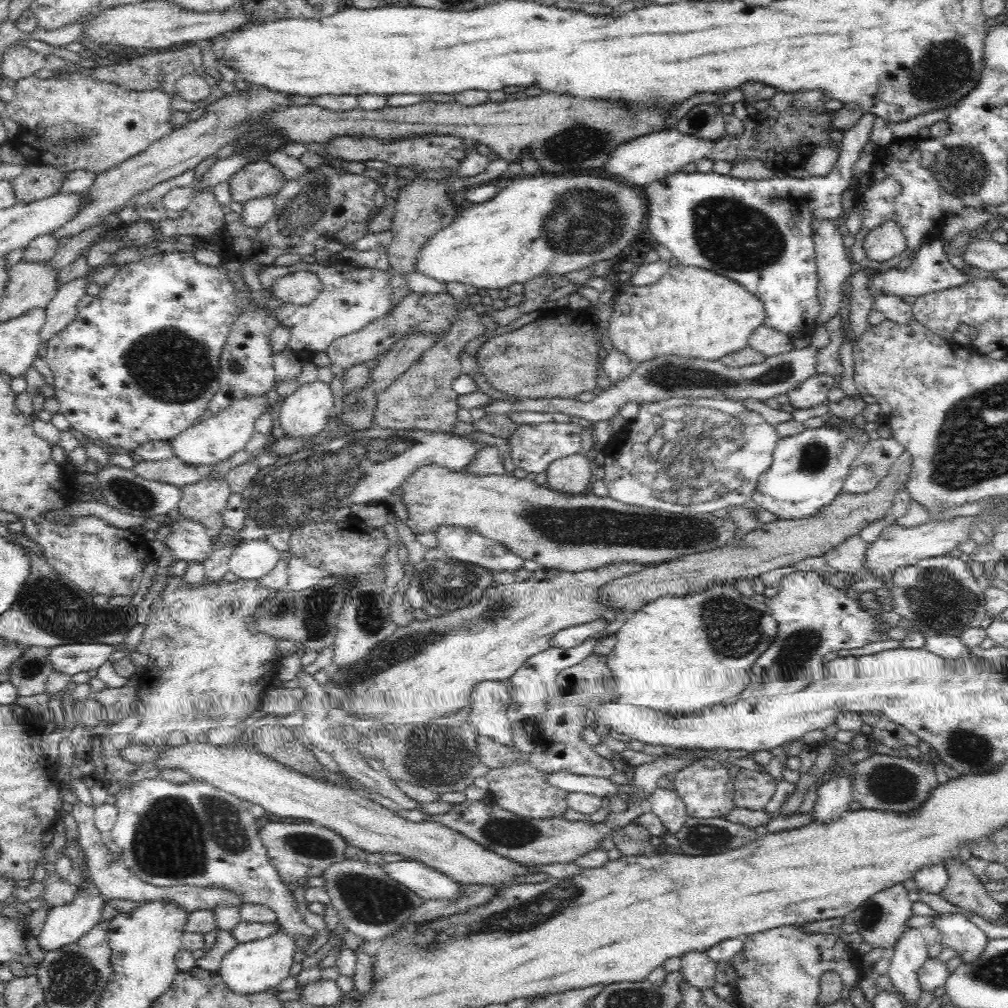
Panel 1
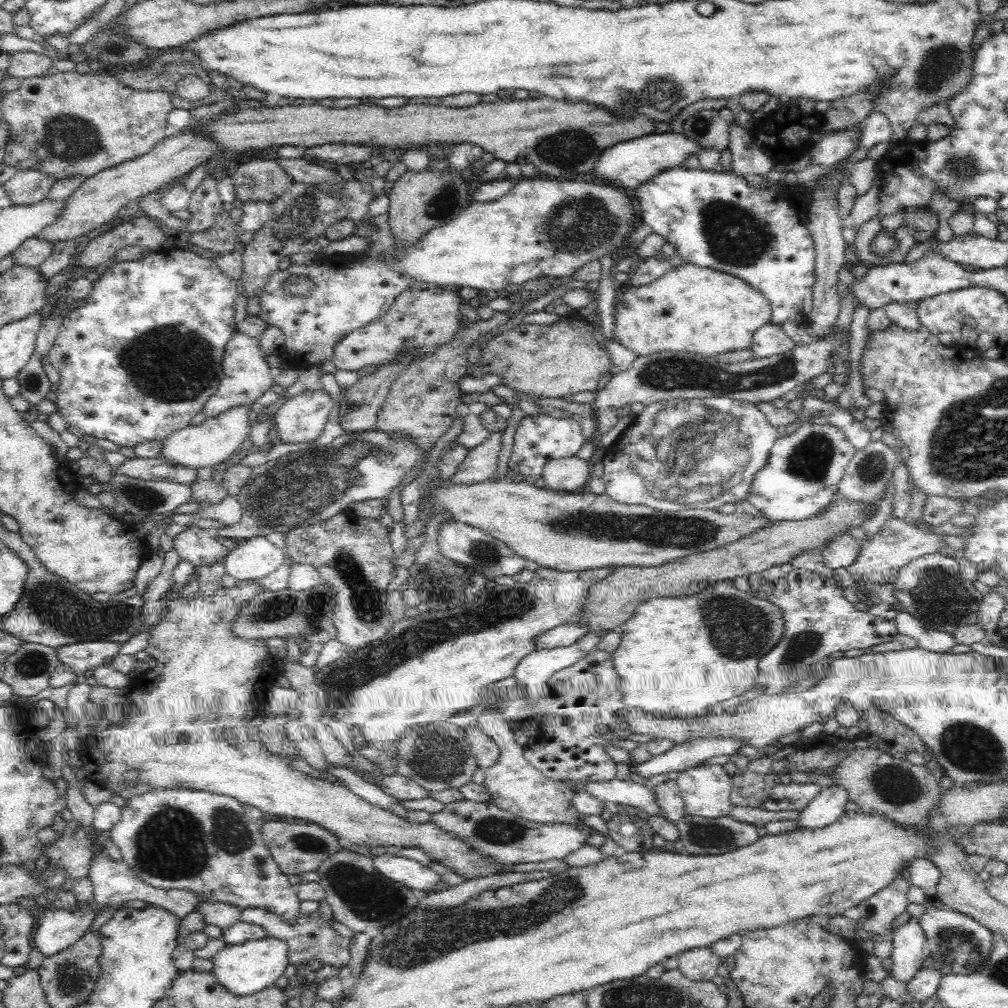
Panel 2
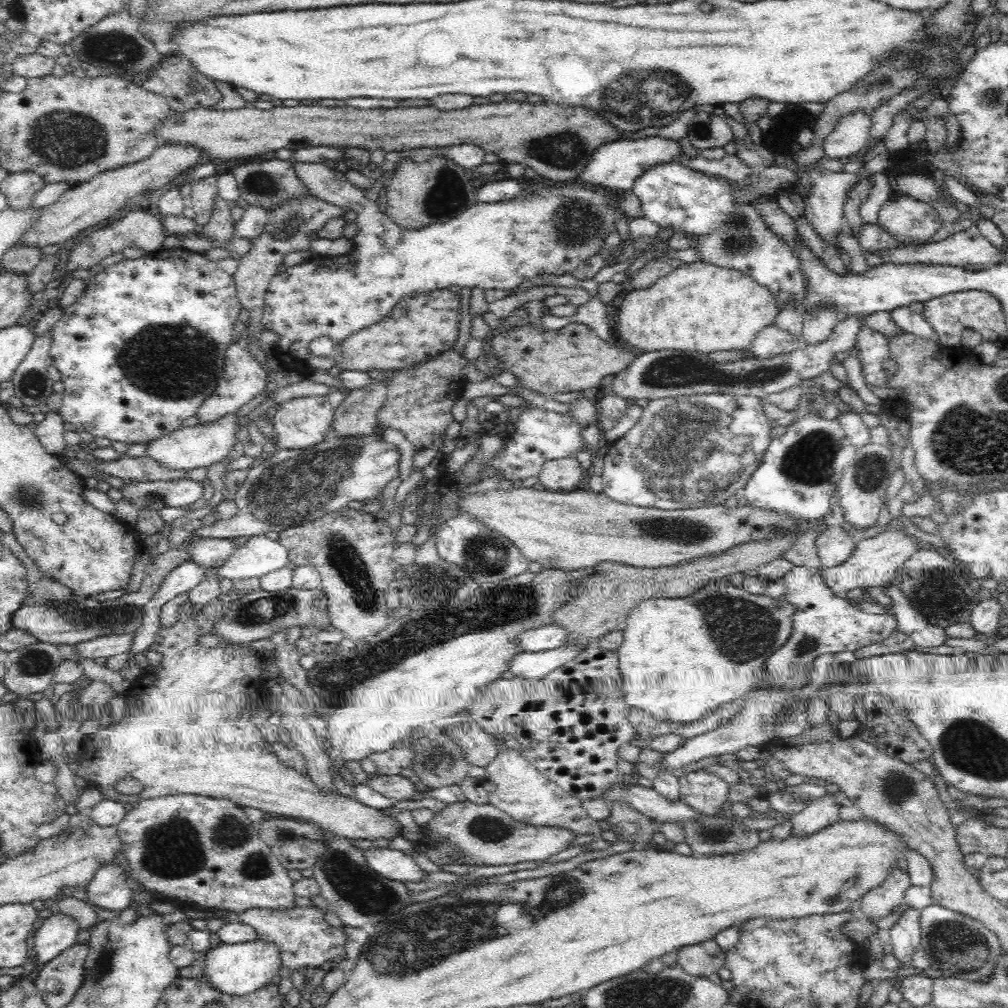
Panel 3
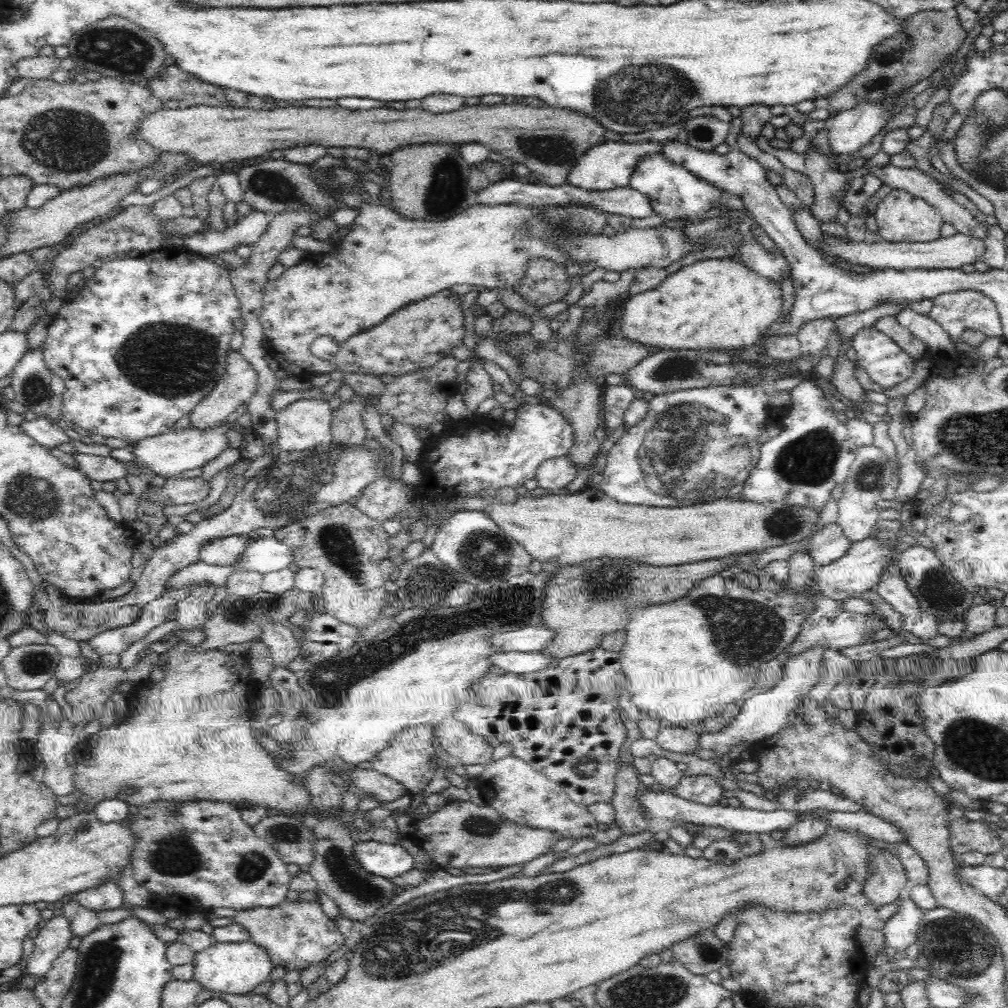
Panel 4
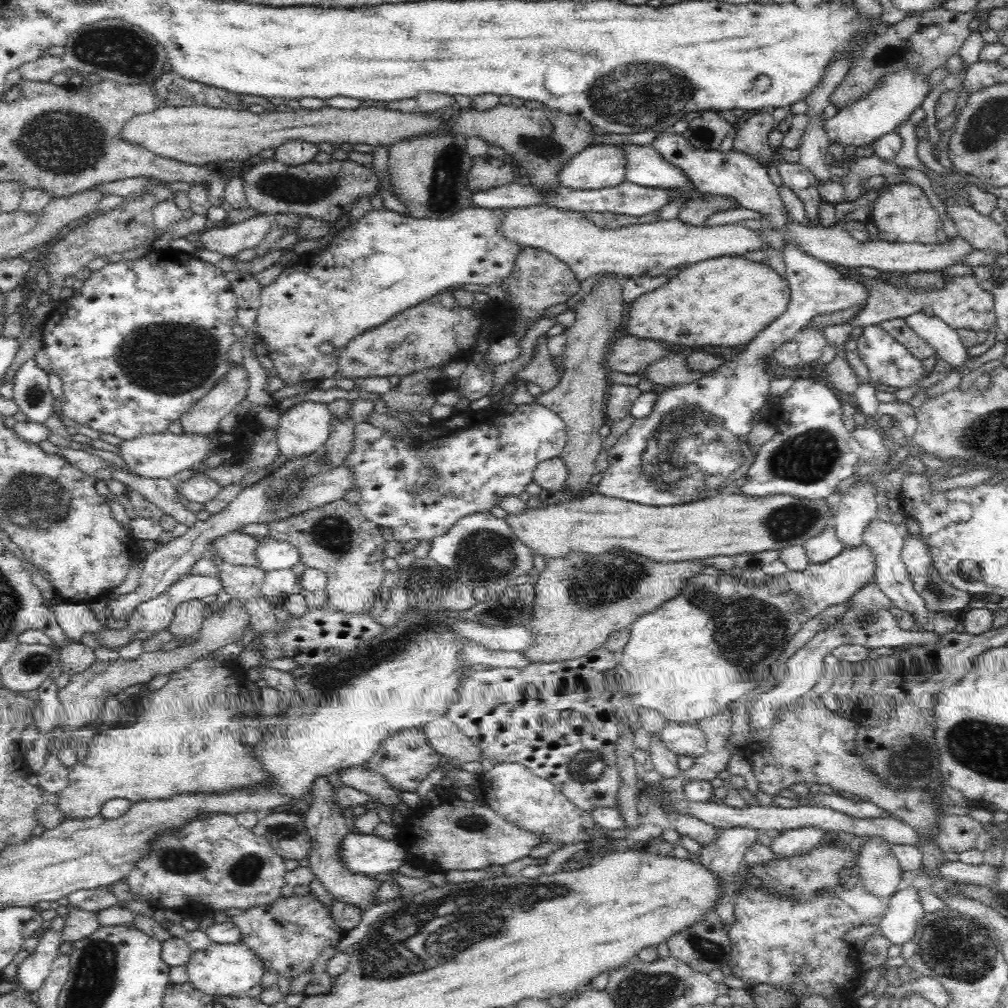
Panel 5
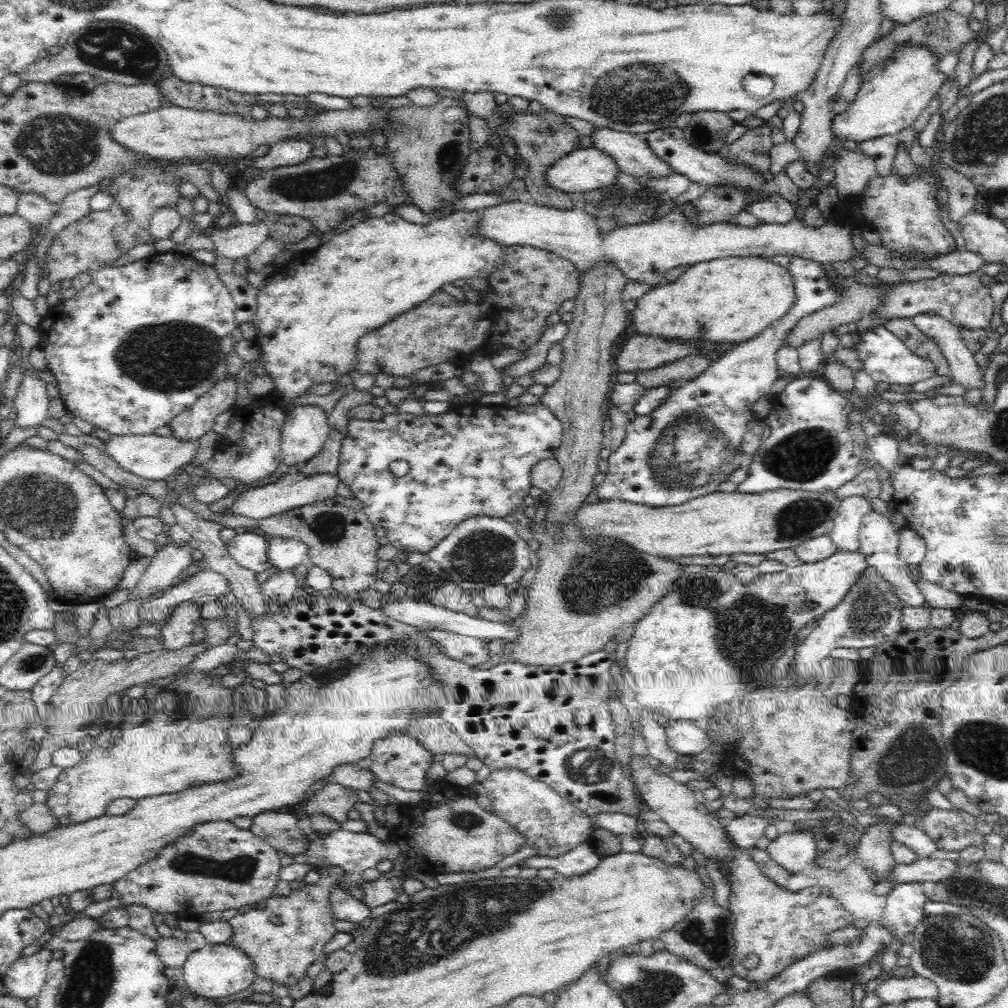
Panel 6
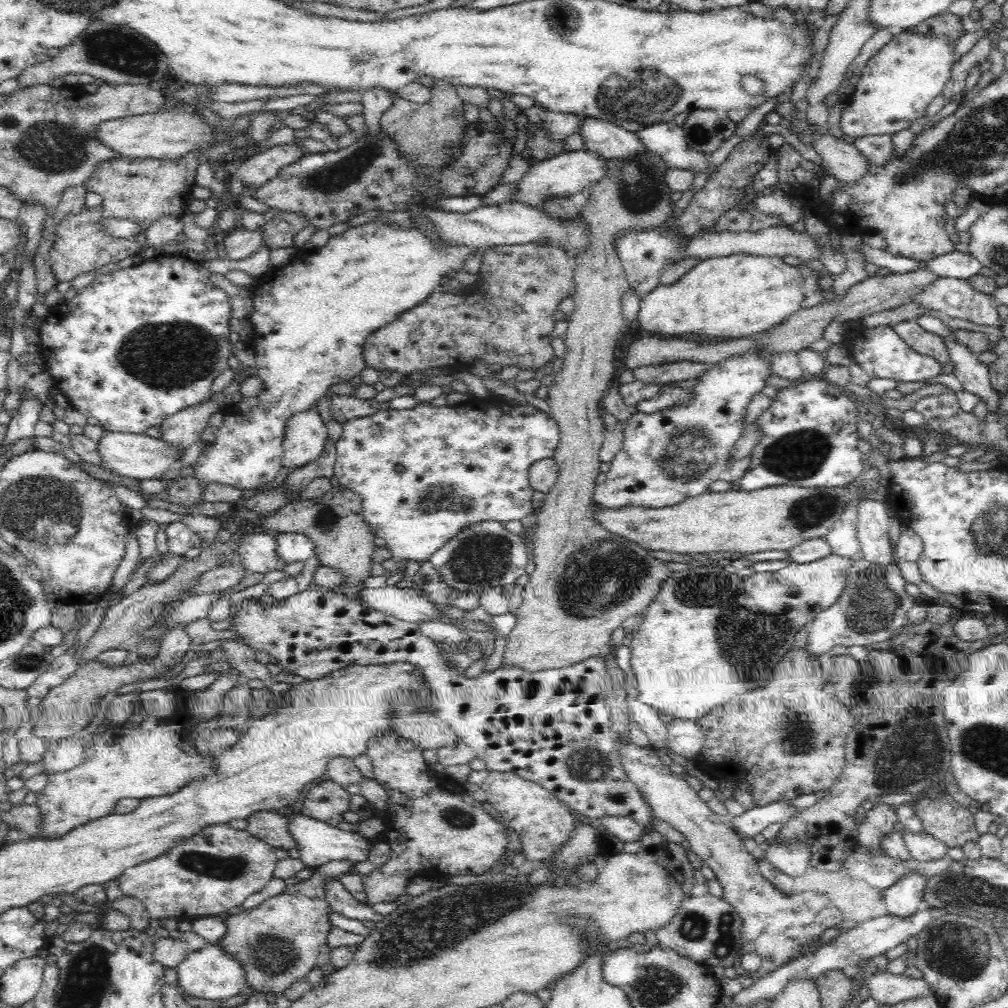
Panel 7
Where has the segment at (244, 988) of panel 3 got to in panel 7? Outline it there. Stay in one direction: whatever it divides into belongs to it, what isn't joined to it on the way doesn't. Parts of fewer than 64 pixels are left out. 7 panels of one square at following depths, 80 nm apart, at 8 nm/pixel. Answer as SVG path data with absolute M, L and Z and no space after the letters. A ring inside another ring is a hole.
M207 944L197 951L189 951L186 958L175 968L179 978L179 989L193 1003L201 999L224 1000L240 994L247 985L243 966L219 945Z

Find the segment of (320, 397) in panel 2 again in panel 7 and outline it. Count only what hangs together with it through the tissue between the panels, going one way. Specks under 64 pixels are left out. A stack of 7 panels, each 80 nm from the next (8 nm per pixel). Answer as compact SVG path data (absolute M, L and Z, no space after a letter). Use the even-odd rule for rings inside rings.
M316 407L292 414L284 428L283 466L298 469L317 460L328 438L325 422Z

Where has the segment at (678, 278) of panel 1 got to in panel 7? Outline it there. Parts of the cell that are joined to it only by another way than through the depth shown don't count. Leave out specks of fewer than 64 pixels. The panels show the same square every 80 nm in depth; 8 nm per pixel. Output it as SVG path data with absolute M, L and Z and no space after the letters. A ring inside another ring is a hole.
M736 254L734 256L710 258L700 261L692 270L689 270L684 276L681 276L680 280L674 282L674 284L660 284L654 288L652 292L648 292L646 296L640 299L640 309L637 317L638 326L640 330L642 329L656 335L669 334L670 337L677 338L678 336L682 336L682 334L706 334L706 336L710 336L712 340L714 340L714 338L720 338L720 340L746 338L772 329L784 322L794 312L797 312L800 309L800 302L802 302L802 298L804 298L802 291L800 291L802 290L802 275L798 273L798 269L796 269L795 266L785 264L781 259L782 258L776 256L746 256L744 254Z

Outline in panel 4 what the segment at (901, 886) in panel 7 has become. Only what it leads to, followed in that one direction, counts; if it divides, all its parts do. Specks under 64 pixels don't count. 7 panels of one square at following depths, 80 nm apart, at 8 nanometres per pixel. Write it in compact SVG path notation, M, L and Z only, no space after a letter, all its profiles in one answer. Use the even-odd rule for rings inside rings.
M908 896L899 898L898 912L891 916L882 930L887 945L896 950L896 956L906 956L911 945L917 944L919 922L924 910L920 909Z

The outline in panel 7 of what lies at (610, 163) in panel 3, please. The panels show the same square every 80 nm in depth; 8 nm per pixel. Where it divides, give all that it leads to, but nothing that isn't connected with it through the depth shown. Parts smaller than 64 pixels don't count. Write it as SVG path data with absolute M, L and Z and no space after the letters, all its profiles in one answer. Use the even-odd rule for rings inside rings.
M580 149L564 151L558 156L533 164L528 174L518 183L520 192L514 196L513 202L520 202L528 206L539 208L545 199L553 197L570 197L580 194L584 190L598 184L608 174L608 160L602 158L597 152Z

